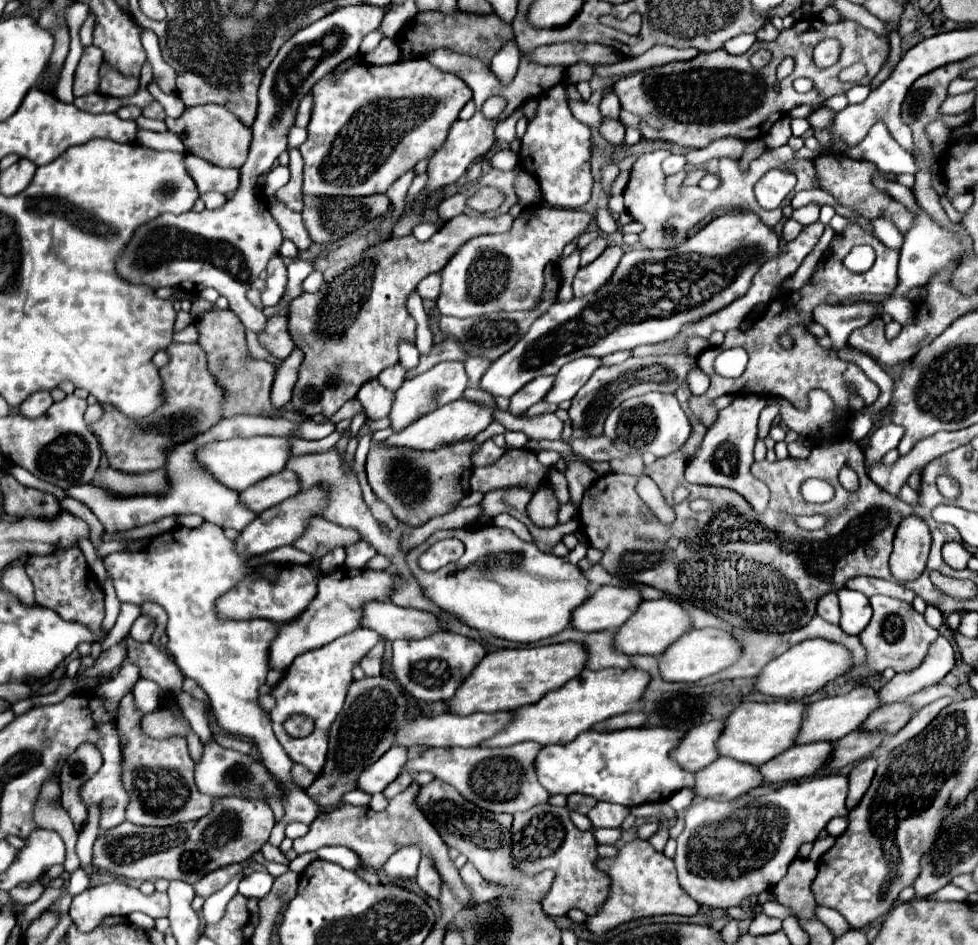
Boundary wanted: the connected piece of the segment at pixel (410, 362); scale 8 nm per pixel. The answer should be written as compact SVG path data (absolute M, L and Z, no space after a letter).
M401 344L399 356L401 356L399 362L405 370L413 370L419 364L419 352L417 352L415 344Z

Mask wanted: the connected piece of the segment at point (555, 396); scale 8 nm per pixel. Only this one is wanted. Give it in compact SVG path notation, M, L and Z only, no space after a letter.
M593 356L577 358L573 362L565 364L557 372L557 384L553 384L553 392L549 392L549 396L545 396L545 402L559 404L563 400L571 400L599 366L601 366L601 358L593 358Z

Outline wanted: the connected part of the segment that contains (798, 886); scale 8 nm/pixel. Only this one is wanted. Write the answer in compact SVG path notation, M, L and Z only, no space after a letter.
M795 858L785 878L771 890L779 904L791 908L799 918L815 918L815 900L811 894L811 882L817 876L817 862Z

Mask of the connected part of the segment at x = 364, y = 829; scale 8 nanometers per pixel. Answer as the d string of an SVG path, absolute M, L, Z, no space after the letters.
M413 782L405 792L397 794L383 812L375 812L375 810L363 808L363 806L343 804L343 806L327 812L325 816L321 816L321 820L315 820L311 824L307 836L293 841L293 850L297 854L303 854L303 852L317 850L321 846L345 846L345 848L357 852L365 866L381 868L385 864L385 860L389 860L389 856L393 852L397 852L397 848L403 848L405 844L421 844L421 852L425 856L431 856L431 860L435 860L435 866L437 866L441 878L449 880L449 884L453 884L453 892L457 892L457 896L461 896L461 902L467 906L469 890L465 888L465 884L461 884L459 870L453 866L453 862L447 856L449 846L443 842L443 838L439 836L435 826L425 818L421 808L417 808L417 800L415 800L417 792L419 792L419 784Z

